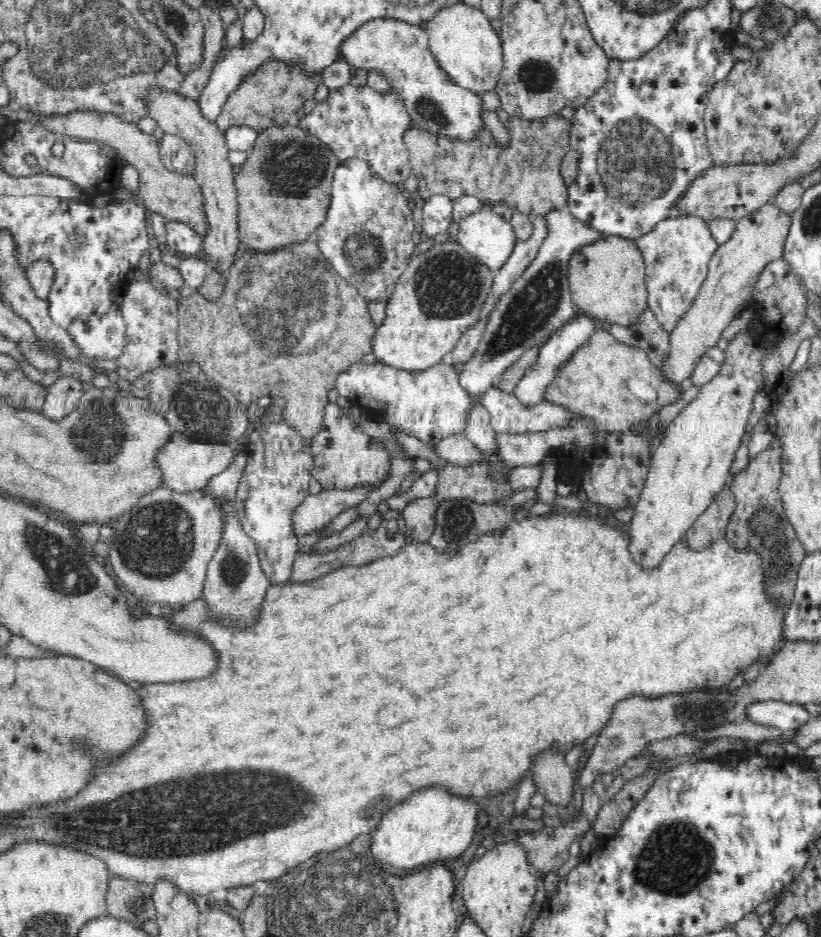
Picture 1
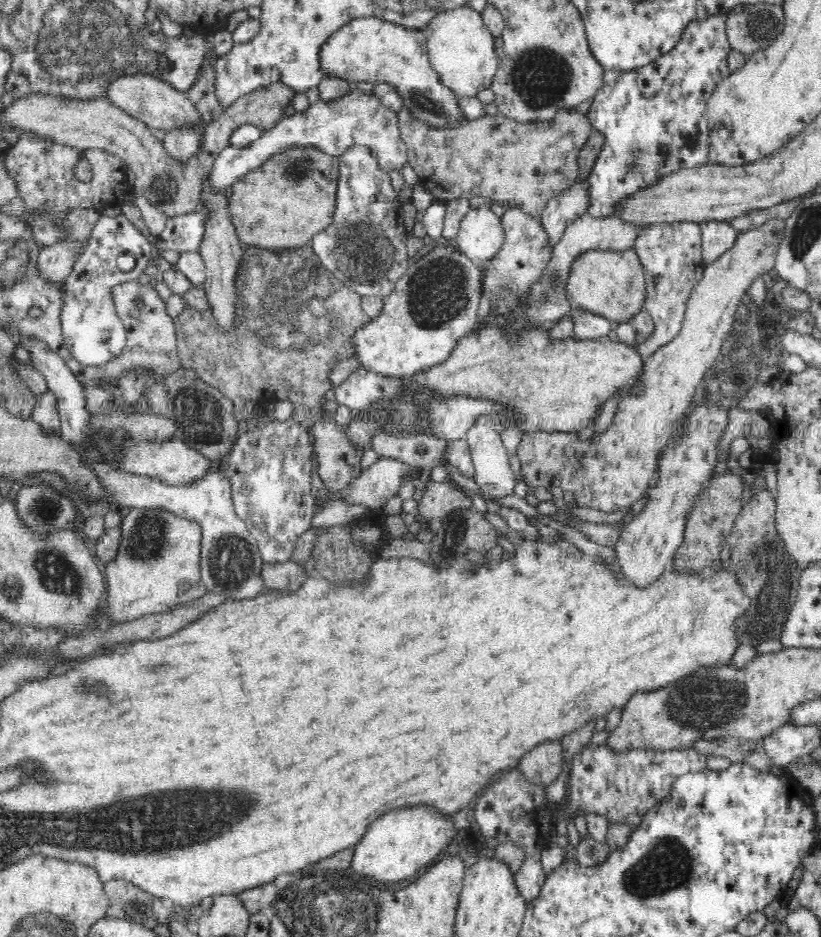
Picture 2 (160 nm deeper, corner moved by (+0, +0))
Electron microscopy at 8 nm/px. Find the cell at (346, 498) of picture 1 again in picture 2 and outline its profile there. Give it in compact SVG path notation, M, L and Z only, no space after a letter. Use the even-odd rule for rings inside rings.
M382 456L368 470L364 470L361 476L358 476L347 489L338 493L345 496L348 499L348 503L362 504L367 510L382 509L384 507L384 501L398 494L405 481L411 482L411 484L419 487L425 482L425 479L422 478L422 470L410 467L410 465L406 465L406 463L400 460Z

